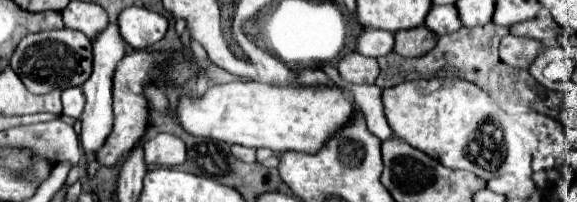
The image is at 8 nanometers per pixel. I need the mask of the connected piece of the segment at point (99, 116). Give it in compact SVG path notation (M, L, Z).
M107 24L105 30L101 30L93 38L93 74L83 84L83 92L87 96L85 110L81 114L81 146L85 150L87 160L95 158L95 152L105 144L107 136L113 130L113 74L117 68L117 62L125 56L125 40L119 34L119 26Z

